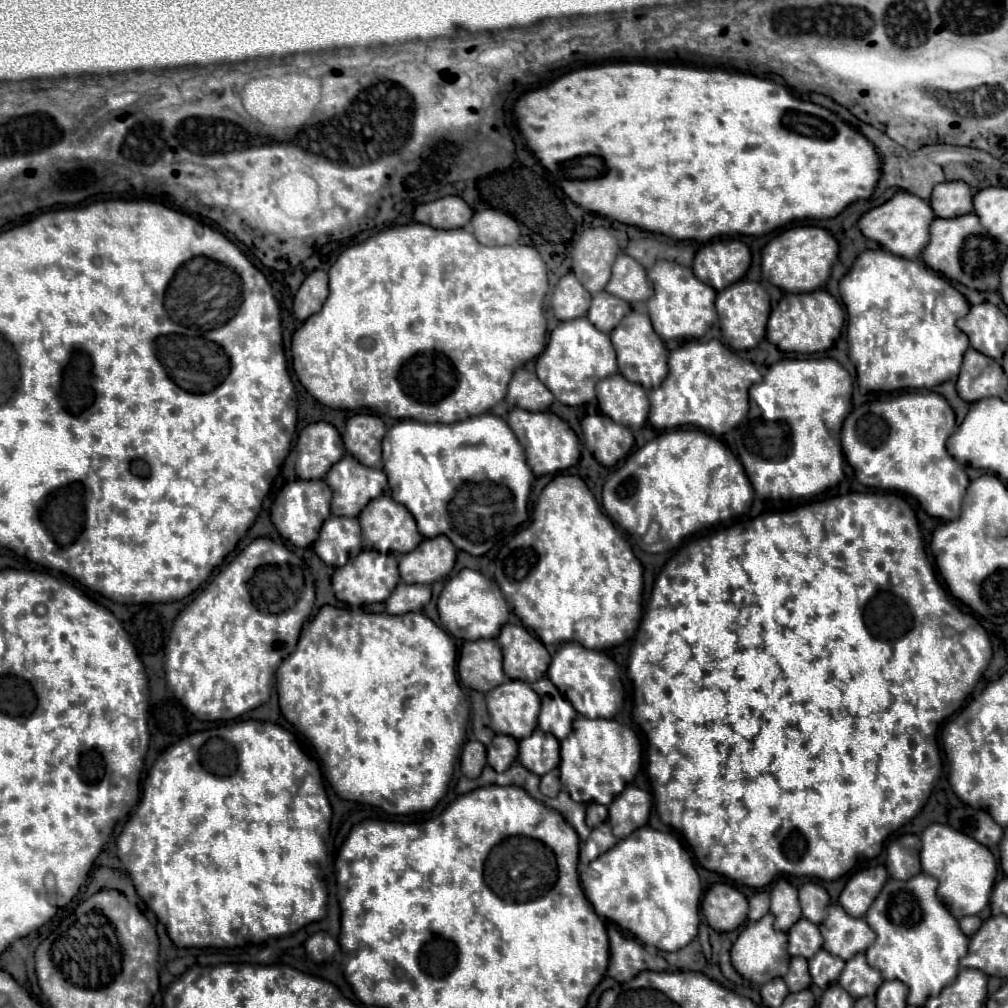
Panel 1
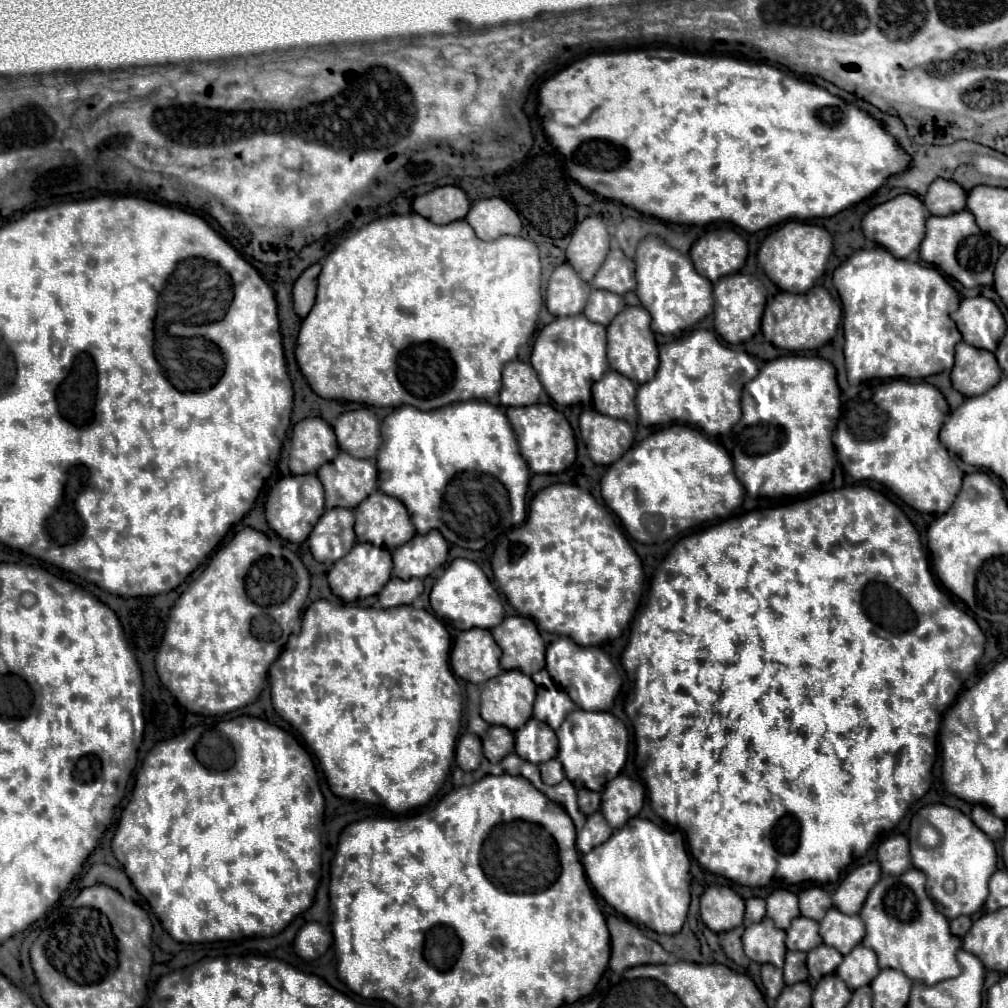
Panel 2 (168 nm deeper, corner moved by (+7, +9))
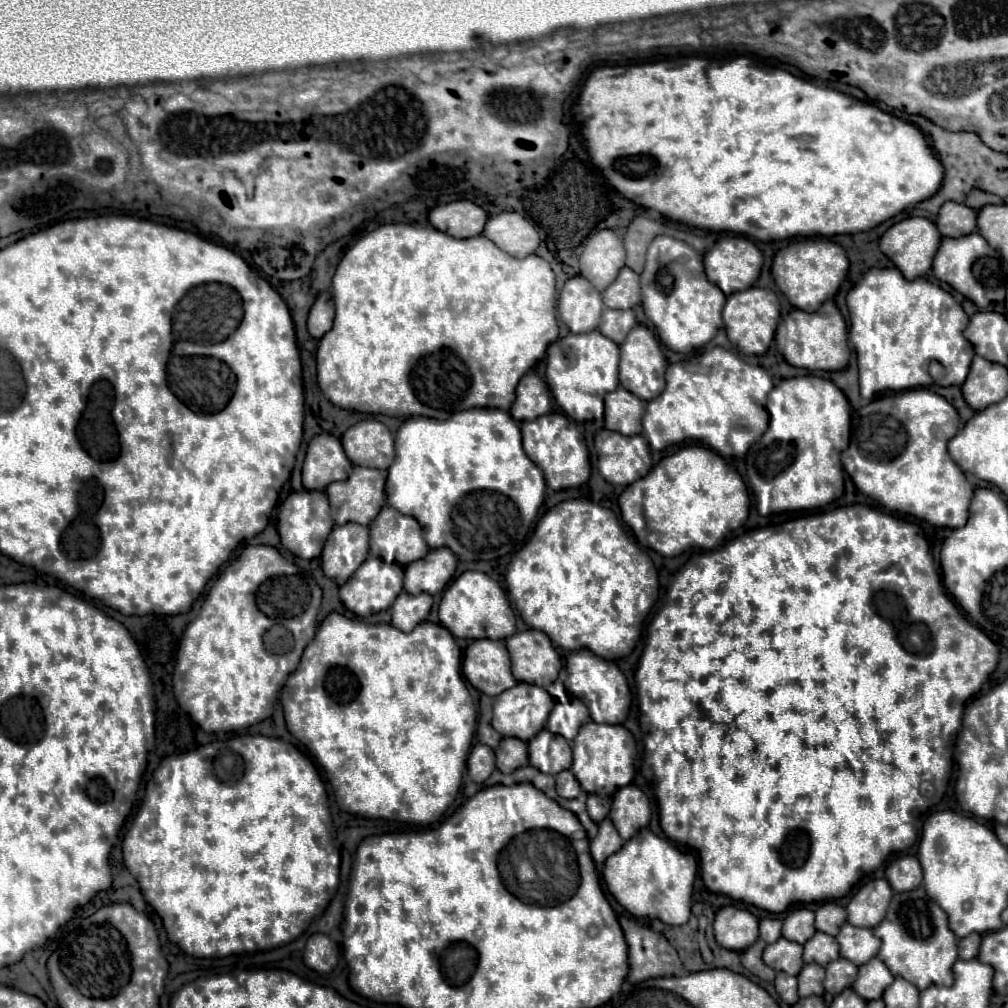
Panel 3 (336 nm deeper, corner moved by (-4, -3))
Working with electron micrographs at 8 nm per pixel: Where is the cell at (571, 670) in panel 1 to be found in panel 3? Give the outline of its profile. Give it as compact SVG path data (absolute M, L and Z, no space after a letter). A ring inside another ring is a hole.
M578 650L572 652L566 658L566 688L578 696L590 710L590 716L594 722L604 722L604 724L622 724L628 716L630 710L630 688L626 684L624 674L614 662L602 660L600 656L592 654L590 650Z

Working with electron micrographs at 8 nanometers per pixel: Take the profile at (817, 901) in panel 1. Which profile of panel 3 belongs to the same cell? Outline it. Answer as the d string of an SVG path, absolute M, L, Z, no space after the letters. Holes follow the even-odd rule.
M824 902L816 910L816 930L820 930L820 932L836 936L838 928L844 922L846 922L846 910L834 902Z

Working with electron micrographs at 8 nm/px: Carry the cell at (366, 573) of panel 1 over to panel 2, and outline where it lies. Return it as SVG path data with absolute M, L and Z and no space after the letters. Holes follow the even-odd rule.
M355 544L347 558L343 556L333 564L331 572L327 574L327 580L335 596L347 602L355 602L379 594L387 580L391 578L391 568L393 568L391 553L387 548L375 548L373 544Z

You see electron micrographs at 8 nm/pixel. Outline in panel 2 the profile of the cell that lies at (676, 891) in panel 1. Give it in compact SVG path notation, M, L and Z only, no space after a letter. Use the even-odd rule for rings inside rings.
M631 818L623 828L615 830L611 838L599 848L593 848L587 856L581 856L581 864L587 876L587 882L593 886L593 890L619 914L629 918L635 924L643 924L657 934L677 934L687 918L691 894L689 894L689 856L685 852L683 842L679 842L681 832L667 832L661 826L653 824L645 818Z

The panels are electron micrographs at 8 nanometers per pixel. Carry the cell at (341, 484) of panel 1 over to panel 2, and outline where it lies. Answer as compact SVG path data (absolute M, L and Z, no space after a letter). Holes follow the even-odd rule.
M339 452L331 464L323 464L317 476L325 488L325 508L355 508L377 490L377 466L347 452Z

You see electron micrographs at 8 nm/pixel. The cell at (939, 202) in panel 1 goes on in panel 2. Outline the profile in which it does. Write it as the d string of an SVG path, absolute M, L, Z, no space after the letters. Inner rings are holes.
M939 178L931 182L923 202L933 216L947 216L951 212L965 210L965 198L967 192L957 182Z

